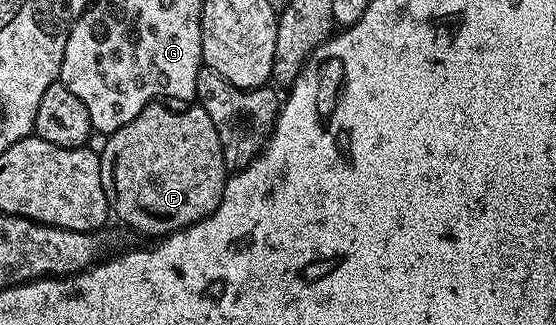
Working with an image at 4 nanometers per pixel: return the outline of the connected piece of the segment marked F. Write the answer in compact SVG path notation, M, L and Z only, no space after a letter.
M160 101L149 103L134 121L107 136L105 143L108 144L102 150L102 170L110 180L110 203L115 218L117 215L126 226L136 231L156 235L152 237L167 237L173 231L180 231L214 214L224 199L226 182L222 145L218 141L218 129L214 121L210 121L210 113L206 113L203 105L188 105L185 111L171 111L162 104Z

